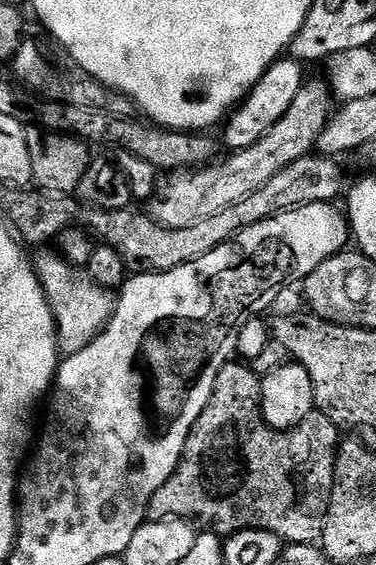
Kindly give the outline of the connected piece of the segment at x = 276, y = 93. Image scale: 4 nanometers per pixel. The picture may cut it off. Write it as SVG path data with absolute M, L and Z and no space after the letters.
M280 57L272 63L269 70L259 78L257 85L253 85L246 99L227 116L222 124L221 143L228 152L249 149L267 130L281 121L286 110L293 104L293 99L297 97L298 91L303 87L305 76L302 70L304 71L304 68L290 57Z

